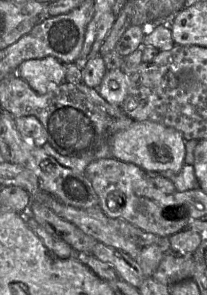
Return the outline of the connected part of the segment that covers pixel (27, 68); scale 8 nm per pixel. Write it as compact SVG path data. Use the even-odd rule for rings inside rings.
M52 56L24 61L16 74L38 94L45 94L66 82L65 65Z

